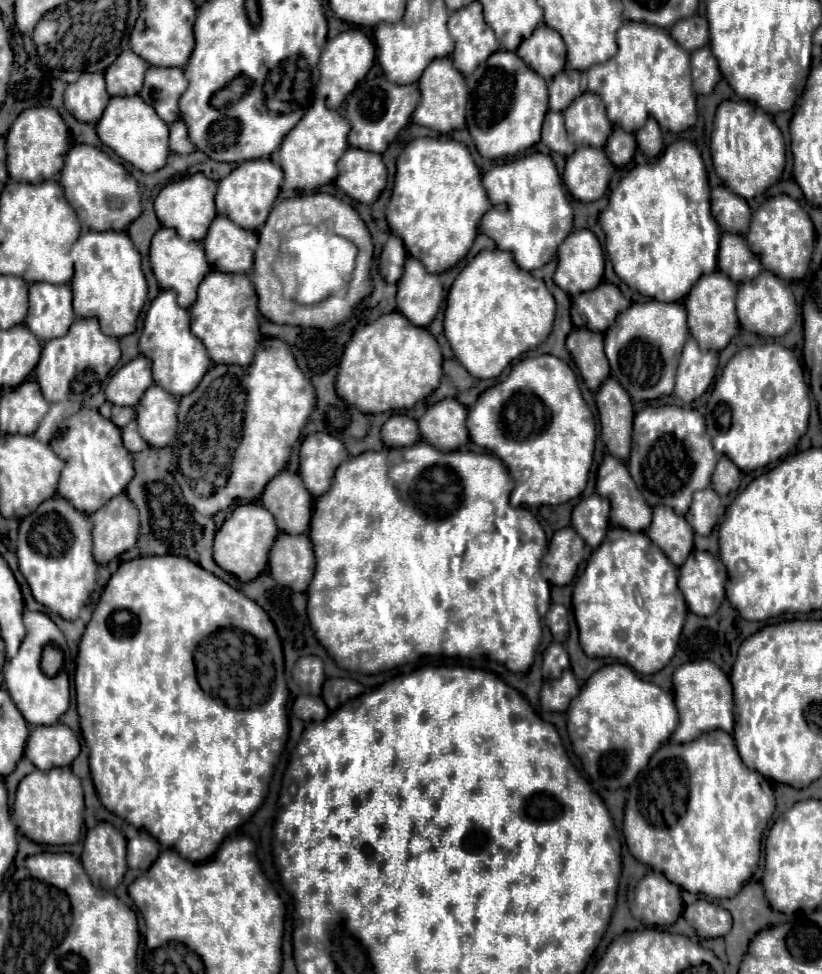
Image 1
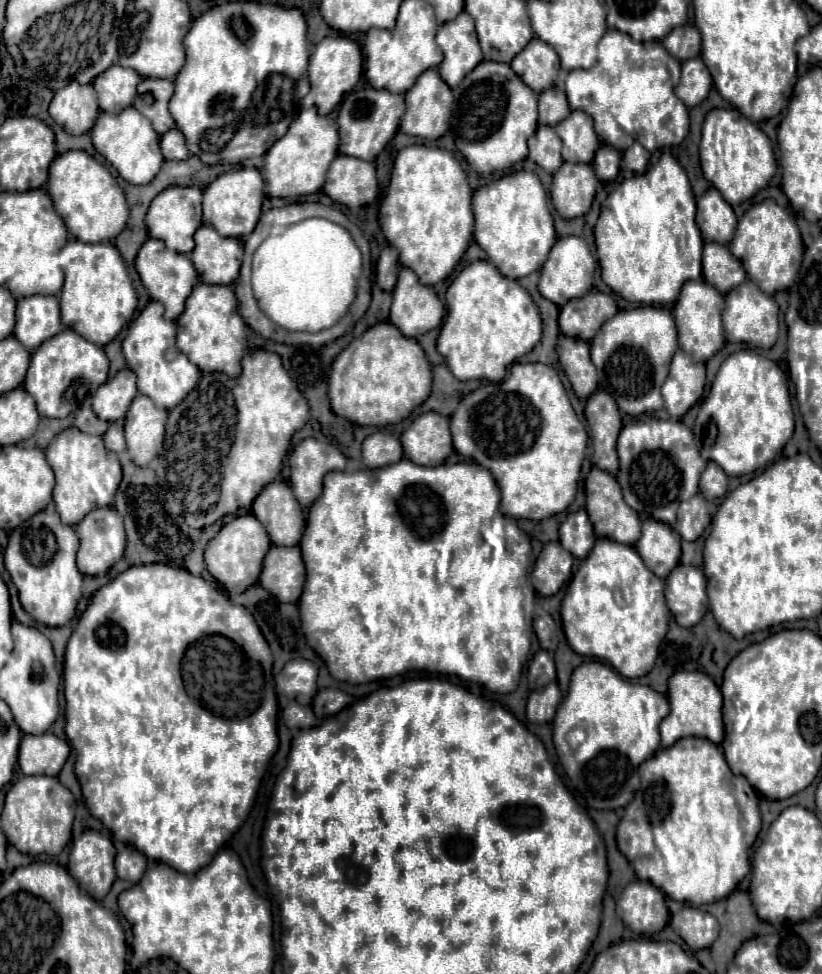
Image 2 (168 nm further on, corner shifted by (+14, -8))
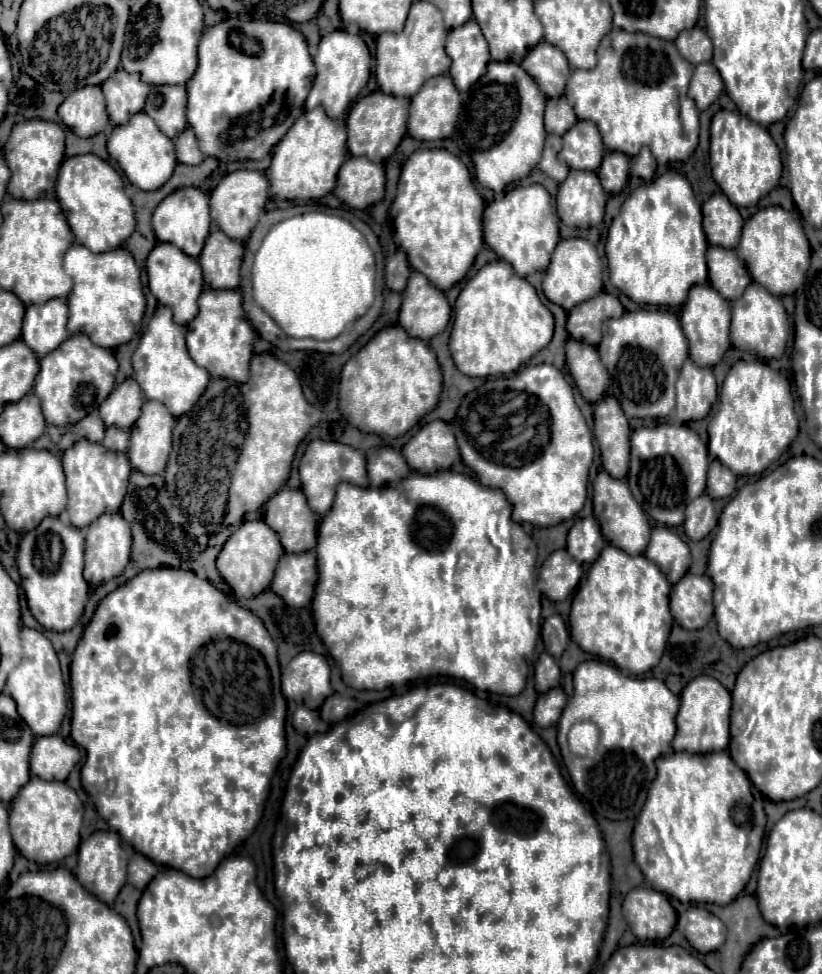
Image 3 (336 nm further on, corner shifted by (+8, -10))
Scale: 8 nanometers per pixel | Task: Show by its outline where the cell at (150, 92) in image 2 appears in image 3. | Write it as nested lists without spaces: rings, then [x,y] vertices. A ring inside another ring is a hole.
[[[180,84],[150,88],[144,112],[156,120],[156,124],[168,138],[176,138],[176,134],[188,128],[184,110],[186,110],[186,86]]]

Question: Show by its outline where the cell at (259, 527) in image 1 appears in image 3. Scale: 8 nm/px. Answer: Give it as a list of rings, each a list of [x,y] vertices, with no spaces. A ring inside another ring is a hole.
[[[254,520],[254,522],[244,522],[224,544],[222,552],[218,554],[216,568],[220,576],[230,584],[234,594],[238,598],[252,598],[264,590],[268,590],[272,574],[276,570],[276,562],[284,548],[280,546],[280,540],[276,538],[276,532],[264,522],[264,520]]]

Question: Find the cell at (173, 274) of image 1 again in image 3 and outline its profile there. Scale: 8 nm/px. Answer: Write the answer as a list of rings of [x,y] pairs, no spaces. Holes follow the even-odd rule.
[[[158,242],[146,260],[146,270],[148,270],[150,290],[158,298],[158,302],[172,308],[176,324],[188,324],[196,316],[198,296],[204,288],[202,270],[200,270],[198,260],[188,258],[182,250],[176,250],[176,246],[172,244]]]

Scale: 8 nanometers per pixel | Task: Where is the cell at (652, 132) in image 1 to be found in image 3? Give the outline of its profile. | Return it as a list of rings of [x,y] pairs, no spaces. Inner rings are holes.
[[[644,146],[644,150],[640,150],[640,154],[636,154],[630,160],[630,174],[644,180],[652,180],[654,172],[656,172],[656,158],[652,158],[652,152]]]

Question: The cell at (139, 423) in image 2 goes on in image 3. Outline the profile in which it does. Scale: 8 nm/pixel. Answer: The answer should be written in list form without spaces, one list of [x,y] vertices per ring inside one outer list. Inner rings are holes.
[[[146,400],[142,414],[130,430],[128,458],[142,474],[160,474],[172,450],[172,428],[176,418],[164,410],[162,402]]]

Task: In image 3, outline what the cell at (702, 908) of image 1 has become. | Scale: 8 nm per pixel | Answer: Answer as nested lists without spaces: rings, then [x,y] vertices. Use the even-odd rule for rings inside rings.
[[[698,906],[686,910],[678,918],[676,928],[702,954],[714,952],[716,948],[720,948],[726,938],[724,922],[718,916],[714,916],[712,912],[708,912],[706,908],[698,908]]]

